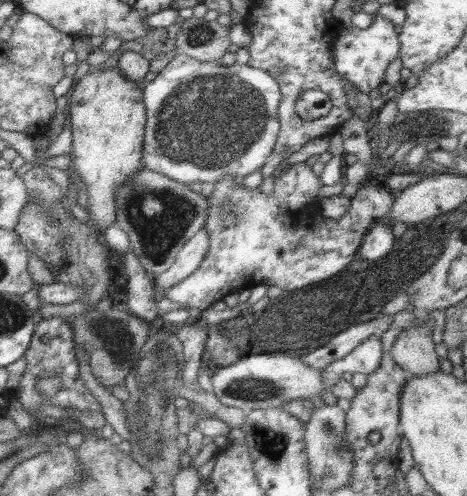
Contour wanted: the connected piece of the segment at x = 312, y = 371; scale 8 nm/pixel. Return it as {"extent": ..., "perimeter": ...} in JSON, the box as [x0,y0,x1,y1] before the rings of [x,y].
{"extent":[211,354,326,412],"perimeter":[[[300,354],[247,355],[228,366],[213,367],[211,382],[213,393],[220,399],[220,402],[223,402],[226,406],[241,408],[245,412],[252,409],[280,408],[284,403],[294,399],[310,399],[314,395],[320,397],[321,392],[326,390],[321,379],[321,370],[308,366],[301,360]]]}

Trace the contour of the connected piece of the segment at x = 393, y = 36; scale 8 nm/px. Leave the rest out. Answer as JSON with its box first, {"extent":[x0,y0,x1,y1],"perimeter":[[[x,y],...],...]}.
{"extent":[333,13,401,94],"perimeter":[[[376,13],[371,25],[366,29],[356,26],[344,28],[335,40],[333,49],[336,52],[333,58],[336,72],[351,82],[358,91],[368,94],[385,82],[386,68],[399,57],[401,44],[397,26],[385,16]]]}

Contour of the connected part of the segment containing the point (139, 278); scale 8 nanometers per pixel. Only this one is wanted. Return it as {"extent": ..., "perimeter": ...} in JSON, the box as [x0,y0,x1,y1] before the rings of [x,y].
{"extent":[124,249,160,323],"perimeter":[[[131,249],[124,256],[124,272],[128,277],[128,308],[132,314],[151,323],[160,311],[156,305],[158,300],[153,277],[142,268]]]}

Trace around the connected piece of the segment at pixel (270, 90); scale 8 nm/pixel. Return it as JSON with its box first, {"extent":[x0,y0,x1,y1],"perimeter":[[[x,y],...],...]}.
{"extent":[142,52,281,185],"perimeter":[[[180,52],[176,55],[149,83],[144,84],[143,101],[147,112],[147,123],[145,124],[145,137],[142,151],[143,166],[154,172],[163,174],[169,179],[188,185],[194,182],[215,182],[219,178],[239,178],[256,172],[266,164],[269,156],[274,152],[279,135],[279,106],[281,103],[281,90],[278,81],[268,74],[264,69],[254,68],[248,64],[234,63],[232,65],[222,64],[221,59],[201,61]]]}

